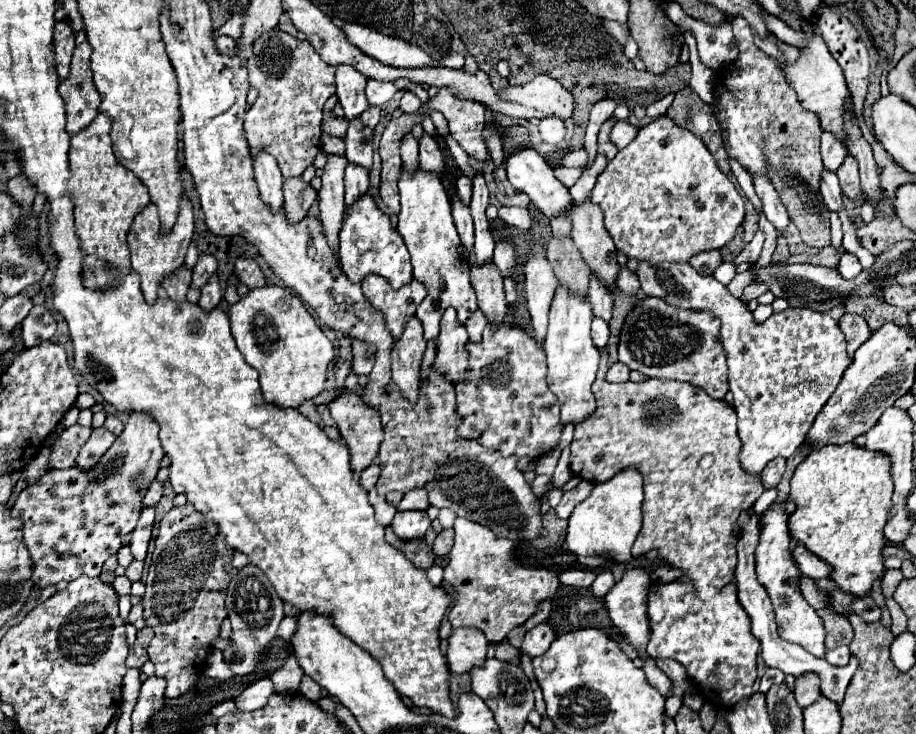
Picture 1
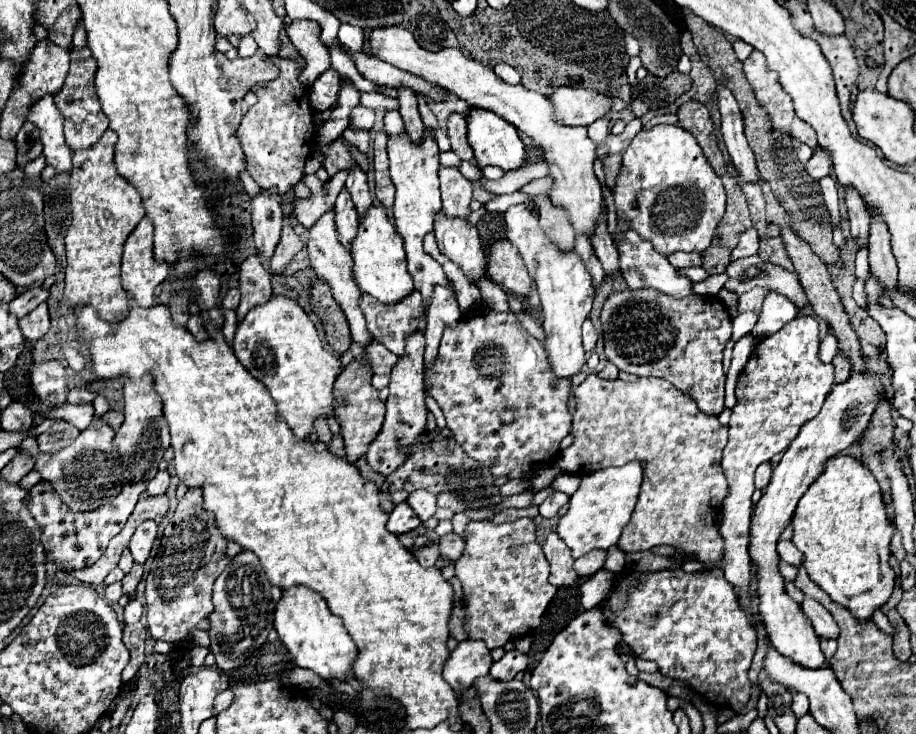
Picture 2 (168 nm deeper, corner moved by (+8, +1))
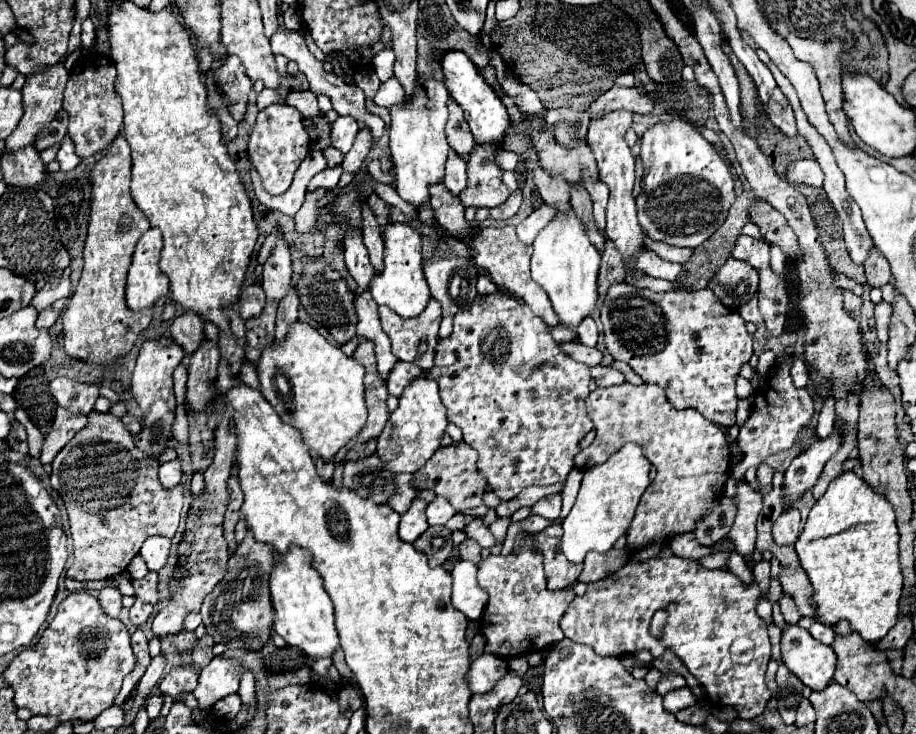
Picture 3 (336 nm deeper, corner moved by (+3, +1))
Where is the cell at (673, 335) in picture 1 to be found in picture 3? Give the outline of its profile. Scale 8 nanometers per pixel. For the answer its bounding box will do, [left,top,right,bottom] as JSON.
[601,282,753,428]

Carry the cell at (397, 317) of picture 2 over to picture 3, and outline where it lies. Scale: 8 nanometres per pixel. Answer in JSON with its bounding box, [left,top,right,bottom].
[379,298,441,370]

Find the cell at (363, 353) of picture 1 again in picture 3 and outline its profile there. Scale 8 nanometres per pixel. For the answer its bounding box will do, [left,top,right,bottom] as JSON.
[387,362,421,396]

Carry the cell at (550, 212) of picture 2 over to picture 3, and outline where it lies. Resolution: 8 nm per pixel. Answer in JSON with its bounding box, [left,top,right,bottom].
[533,166,571,214]

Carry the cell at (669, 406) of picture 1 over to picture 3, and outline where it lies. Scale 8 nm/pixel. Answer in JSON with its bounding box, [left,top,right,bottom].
[575,382,731,552]

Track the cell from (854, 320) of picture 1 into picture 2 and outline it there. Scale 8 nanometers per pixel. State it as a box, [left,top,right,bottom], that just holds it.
[834,354,850,384]

